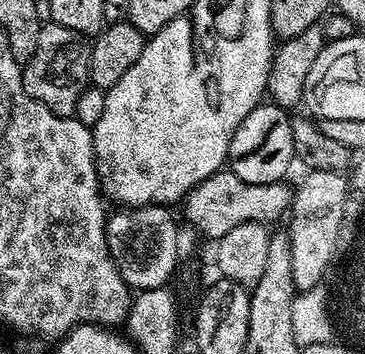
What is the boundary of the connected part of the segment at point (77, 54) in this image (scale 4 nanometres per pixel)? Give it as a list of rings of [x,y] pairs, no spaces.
[[[41,24],[38,35],[38,51],[23,66],[24,90],[38,103],[42,103],[54,115],[70,117],[75,114],[78,99],[89,88],[88,50],[89,42],[81,33],[70,31],[70,27]]]

